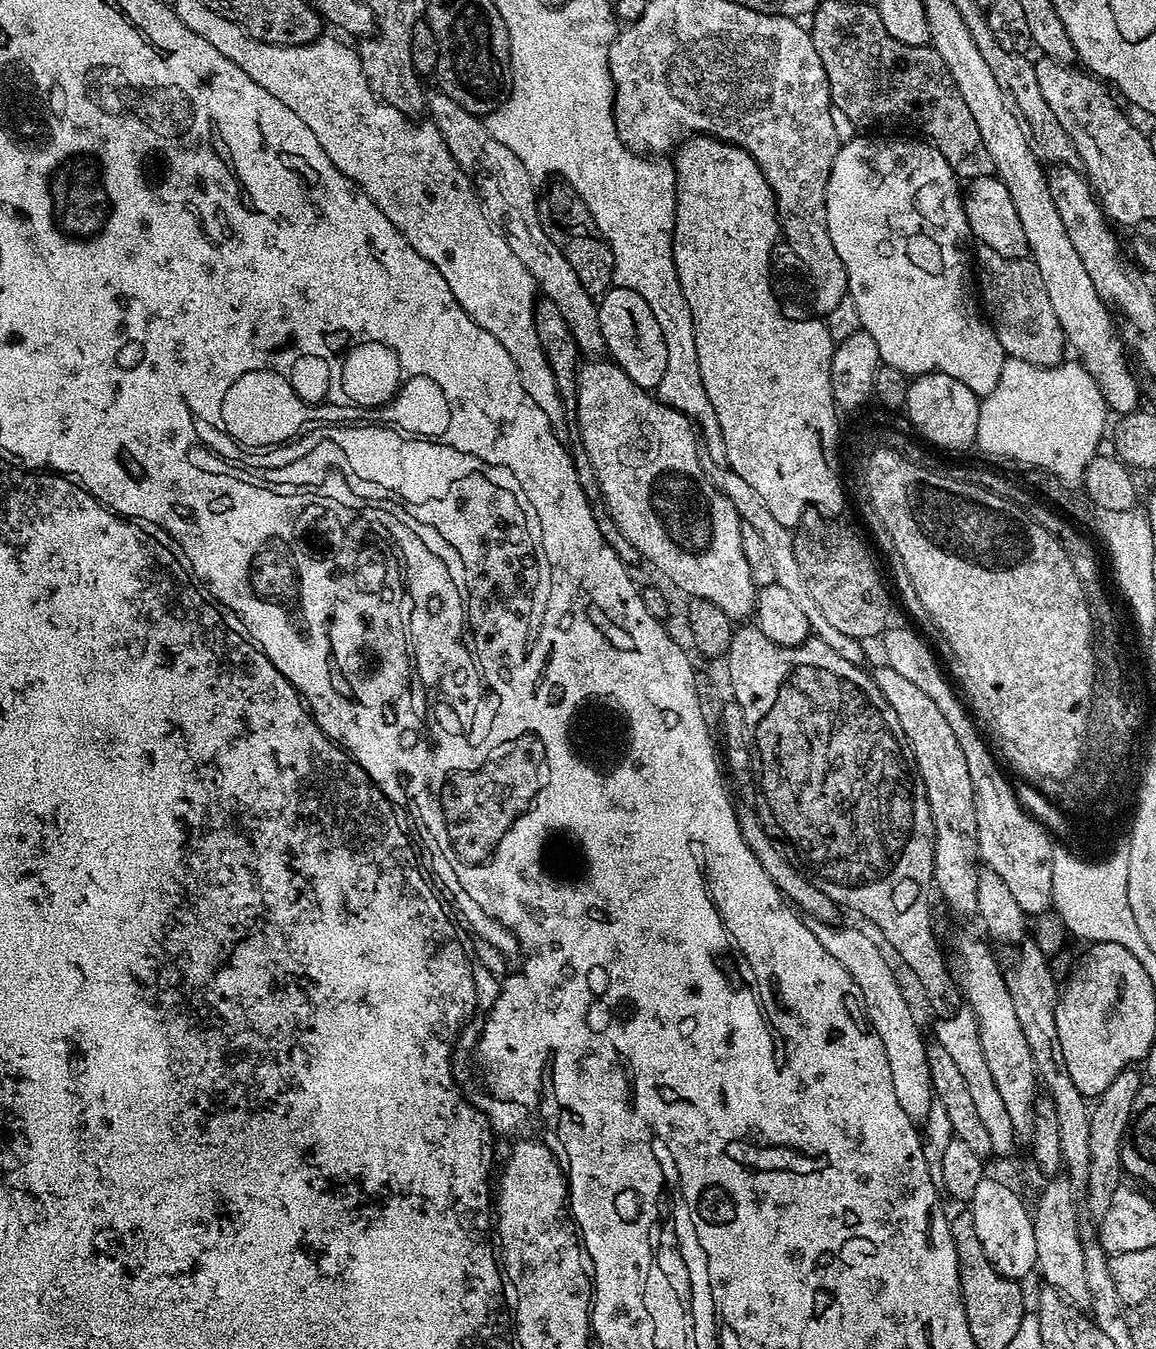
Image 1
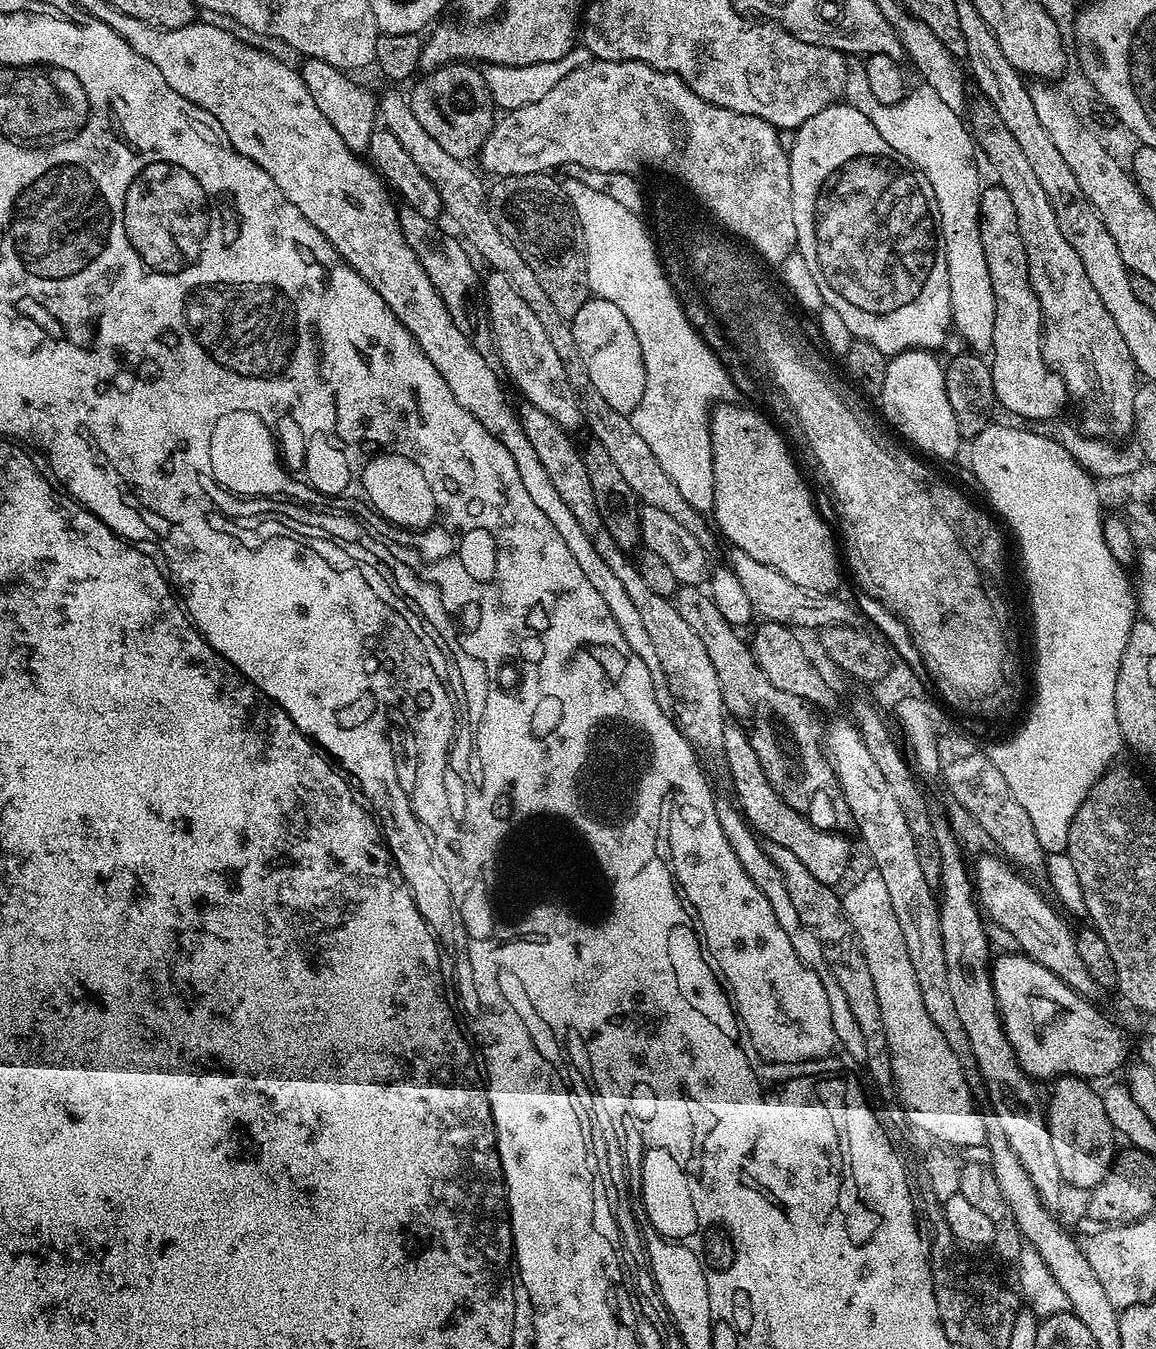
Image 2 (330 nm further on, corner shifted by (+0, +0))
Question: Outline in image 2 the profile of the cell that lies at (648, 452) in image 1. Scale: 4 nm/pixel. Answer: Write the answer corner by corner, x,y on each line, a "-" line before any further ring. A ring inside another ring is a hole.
493,270
488,274
488,281
485,284
483,281
482,284
484,304
488,307
486,323
492,328
492,337
496,339
496,353
500,356
503,375
508,375
516,383
517,390
525,396
523,399
527,403
549,415
558,426
565,430
573,430
578,426
580,428
582,417
578,392
568,381
564,364
546,338
537,315
510,288
502,274

